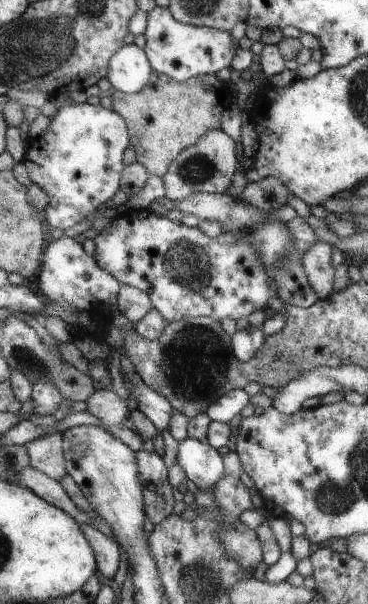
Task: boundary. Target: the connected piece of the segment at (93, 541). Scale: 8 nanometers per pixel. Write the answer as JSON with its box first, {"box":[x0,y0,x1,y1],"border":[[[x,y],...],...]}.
{"box":[80,523,120,579],"border":[[[86,523],[80,524],[82,531],[85,532],[86,539],[93,547],[97,557],[97,571],[108,578],[114,579],[120,567],[120,548],[115,540],[106,537],[106,534],[100,533],[98,529]]]}

